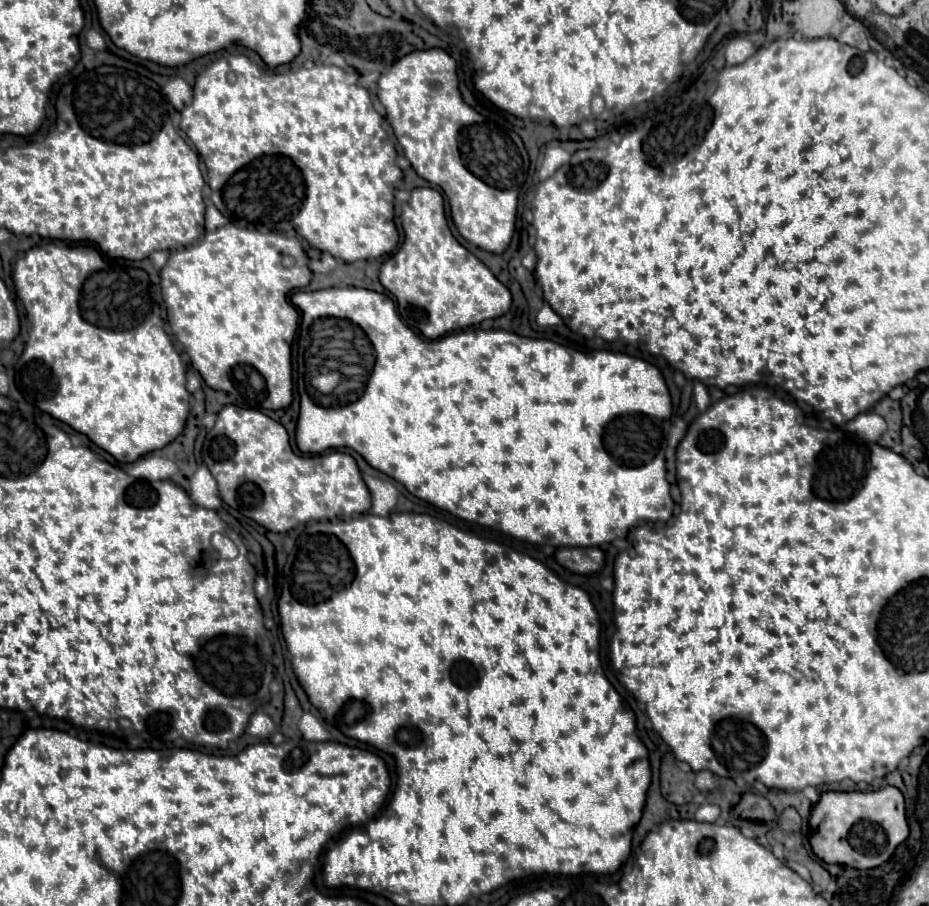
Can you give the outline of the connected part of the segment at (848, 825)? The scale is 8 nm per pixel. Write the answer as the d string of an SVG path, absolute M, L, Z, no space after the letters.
M897 787L879 791L825 791L809 817L809 843L825 863L849 865L855 869L873 869L889 861L899 843L909 837L905 817L905 799Z

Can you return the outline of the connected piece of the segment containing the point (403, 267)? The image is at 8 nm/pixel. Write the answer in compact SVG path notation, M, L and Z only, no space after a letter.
M417 187L411 193L411 199L403 203L403 231L405 239L401 249L391 255L379 271L381 285L397 297L397 307L407 325L421 331L427 339L437 339L445 333L459 331L471 325L477 325L485 319L501 317L511 307L509 289L475 257L471 255L451 233L445 217L443 197L433 187Z

